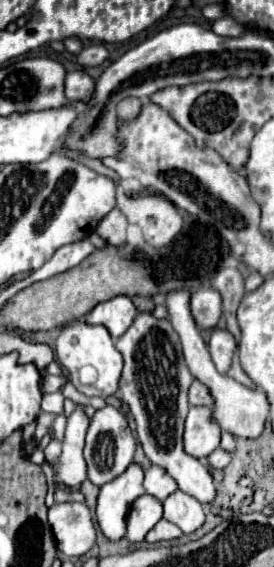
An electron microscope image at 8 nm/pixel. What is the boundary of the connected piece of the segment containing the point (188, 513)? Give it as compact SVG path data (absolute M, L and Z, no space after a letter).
M184 492L170 494L162 504L164 504L164 518L176 524L184 534L192 534L204 524L202 504Z

